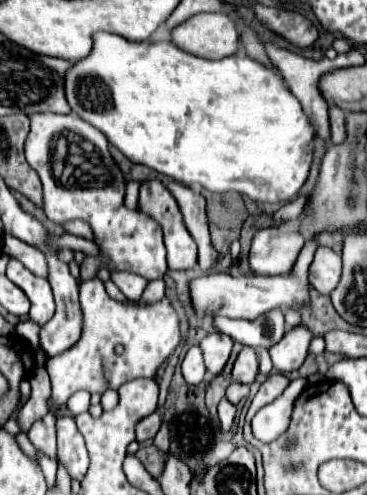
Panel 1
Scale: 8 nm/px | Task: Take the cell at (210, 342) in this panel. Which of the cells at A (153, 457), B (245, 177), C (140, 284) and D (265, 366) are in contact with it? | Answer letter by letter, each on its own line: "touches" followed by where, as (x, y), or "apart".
A: apart
B: apart
C: apart
D: apart

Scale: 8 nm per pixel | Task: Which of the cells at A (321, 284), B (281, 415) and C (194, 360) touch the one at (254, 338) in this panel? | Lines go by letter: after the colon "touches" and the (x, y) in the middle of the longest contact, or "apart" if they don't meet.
A: apart
B: apart
C: apart

